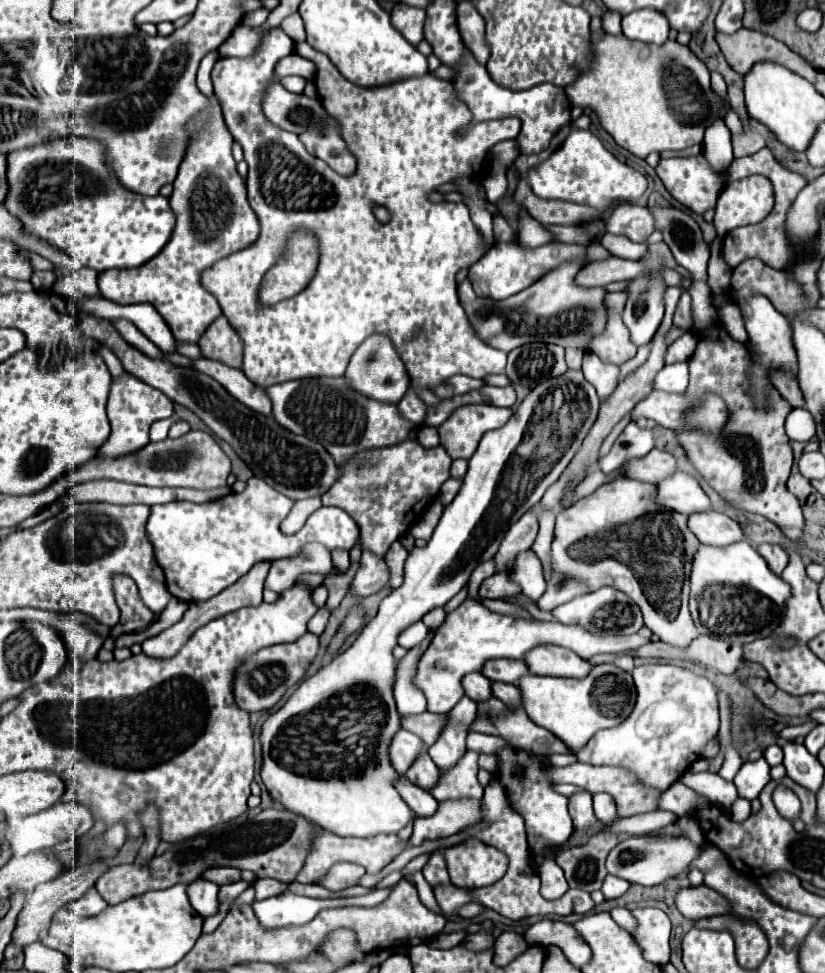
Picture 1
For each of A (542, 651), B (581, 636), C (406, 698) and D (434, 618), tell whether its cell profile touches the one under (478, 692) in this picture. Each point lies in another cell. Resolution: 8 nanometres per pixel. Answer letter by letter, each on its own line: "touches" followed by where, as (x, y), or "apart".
A: apart
B: touches (463, 676)
C: apart
D: apart

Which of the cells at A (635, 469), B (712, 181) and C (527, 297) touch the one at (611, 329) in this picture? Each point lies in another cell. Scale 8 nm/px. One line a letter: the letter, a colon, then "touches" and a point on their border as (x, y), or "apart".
A: apart
B: apart
C: touches (605, 321)

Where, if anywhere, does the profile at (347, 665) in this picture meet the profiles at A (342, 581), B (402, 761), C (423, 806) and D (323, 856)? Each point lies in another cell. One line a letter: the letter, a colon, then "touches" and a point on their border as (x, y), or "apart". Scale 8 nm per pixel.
A: apart
B: touches (387, 753)
C: touches (402, 797)
D: touches (354, 836)

